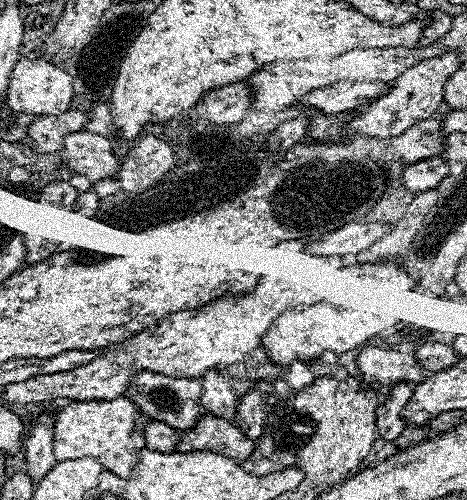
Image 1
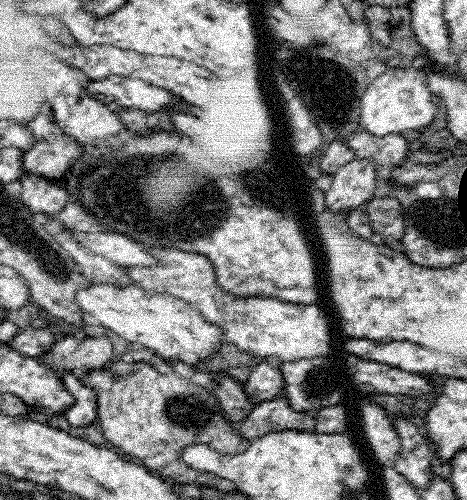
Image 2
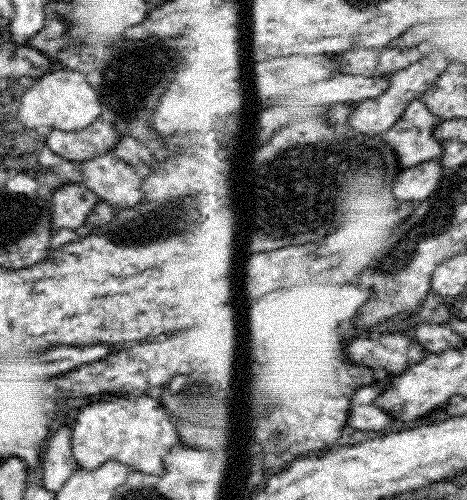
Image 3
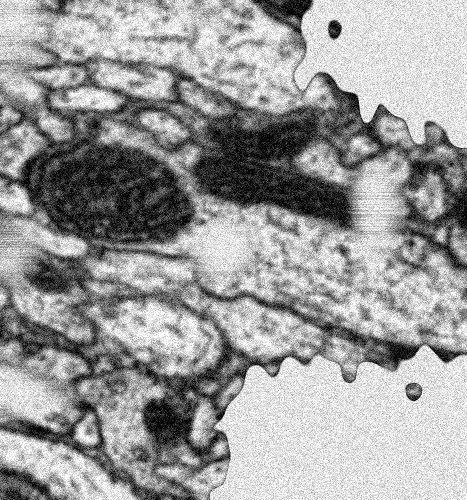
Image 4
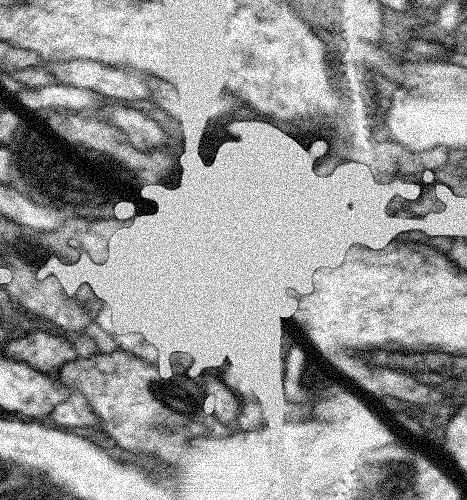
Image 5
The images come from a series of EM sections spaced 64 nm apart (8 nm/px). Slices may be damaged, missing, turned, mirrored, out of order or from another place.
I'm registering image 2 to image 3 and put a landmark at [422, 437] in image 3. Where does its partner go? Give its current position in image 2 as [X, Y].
[39, 434]

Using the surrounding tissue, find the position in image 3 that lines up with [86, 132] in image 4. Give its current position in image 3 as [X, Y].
[351, 119]

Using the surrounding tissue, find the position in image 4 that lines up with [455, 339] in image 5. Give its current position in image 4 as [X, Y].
[455, 340]

